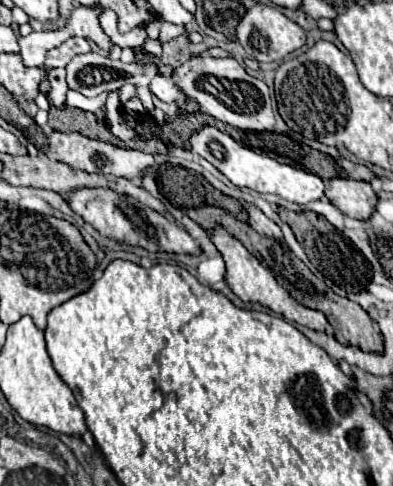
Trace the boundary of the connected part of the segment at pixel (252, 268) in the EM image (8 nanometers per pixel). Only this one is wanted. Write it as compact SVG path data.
M216 226L212 232L210 232L210 240L212 244L218 248L218 252L222 254L224 258L224 264L226 264L226 284L232 288L232 292L242 298L244 302L258 302L266 308L270 308L272 312L278 312L282 314L286 320L292 320L292 322L298 322L298 324L304 324L308 328L314 328L314 330L324 330L326 328L326 316L320 312L320 310L312 310L312 308L306 308L302 304L298 304L274 278L274 274L270 274L270 270L266 270L244 246L240 240L236 240L226 228L222 226Z

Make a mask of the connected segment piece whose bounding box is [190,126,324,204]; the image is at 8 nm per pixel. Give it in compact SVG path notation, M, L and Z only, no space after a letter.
M202 126L198 132L190 136L190 144L192 144L192 152L198 152L202 158L212 162L238 188L246 186L256 192L272 192L296 204L306 204L310 200L318 200L320 196L324 196L324 182L320 176L302 168L294 168L290 164L280 164L266 154L254 152L238 144L232 136L220 132L214 126Z

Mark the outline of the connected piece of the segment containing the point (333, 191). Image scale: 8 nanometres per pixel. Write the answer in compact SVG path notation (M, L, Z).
M354 178L328 180L326 196L350 218L368 218L376 204L376 194L370 188L370 184Z

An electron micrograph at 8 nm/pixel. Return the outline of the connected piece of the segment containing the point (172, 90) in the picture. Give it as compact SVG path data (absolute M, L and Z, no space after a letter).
M160 74L158 78L154 78L154 82L150 84L150 90L152 90L152 94L156 94L162 102L176 104L180 112L198 112L198 110L200 110L194 102L186 100L180 90L176 90L174 82L170 82L170 76L162 76L162 74Z

